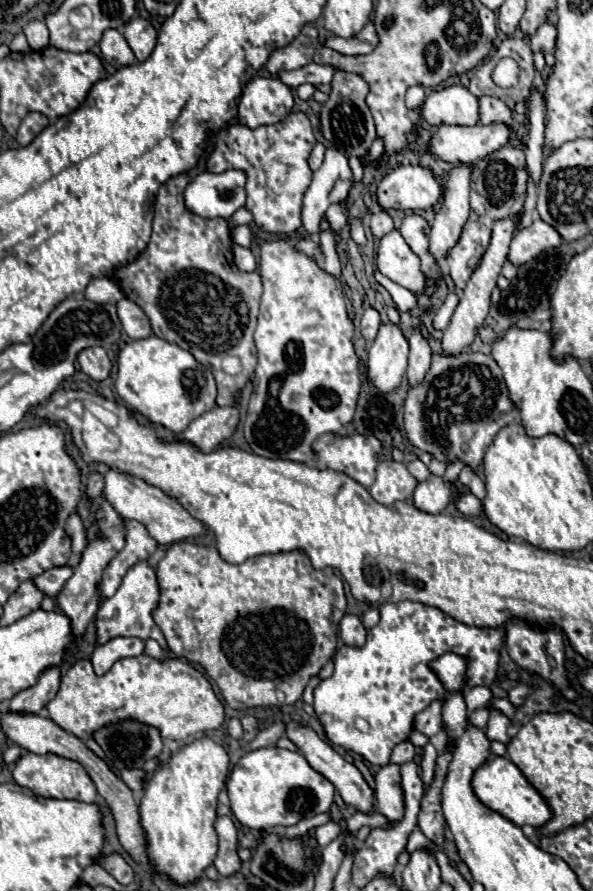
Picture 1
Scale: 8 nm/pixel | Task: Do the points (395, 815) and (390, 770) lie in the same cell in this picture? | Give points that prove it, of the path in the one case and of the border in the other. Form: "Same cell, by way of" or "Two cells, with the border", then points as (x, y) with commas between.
Same cell, by way of (386, 804)

